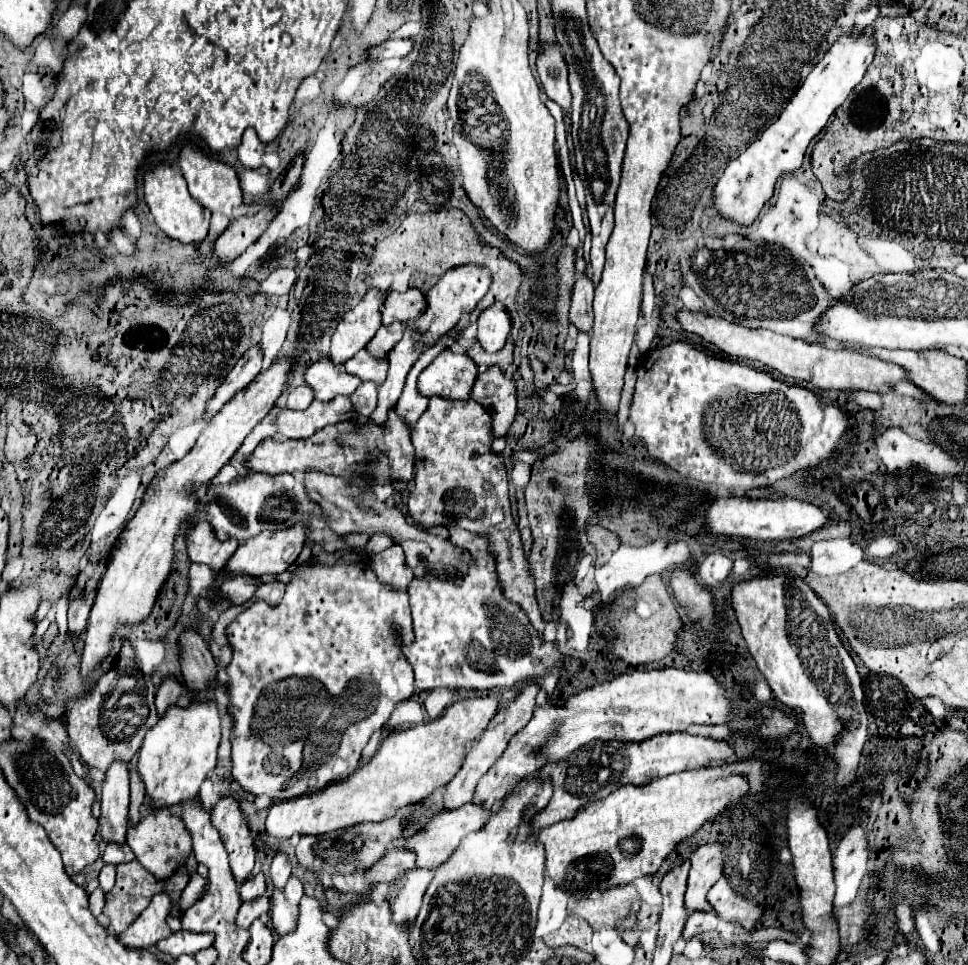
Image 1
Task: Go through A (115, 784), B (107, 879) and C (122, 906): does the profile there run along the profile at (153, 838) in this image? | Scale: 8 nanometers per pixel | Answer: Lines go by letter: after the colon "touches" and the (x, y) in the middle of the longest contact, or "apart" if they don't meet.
A: touches (127, 833)
B: apart
C: touches (154, 876)

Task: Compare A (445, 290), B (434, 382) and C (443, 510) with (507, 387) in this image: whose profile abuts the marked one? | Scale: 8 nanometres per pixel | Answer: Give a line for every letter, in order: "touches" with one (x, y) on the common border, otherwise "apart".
A: apart
B: touches (472, 387)
C: touches (490, 413)

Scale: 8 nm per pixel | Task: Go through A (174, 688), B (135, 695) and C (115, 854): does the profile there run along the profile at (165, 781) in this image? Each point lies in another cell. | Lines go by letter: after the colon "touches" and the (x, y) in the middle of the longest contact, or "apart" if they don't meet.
A: touches (178, 706)
B: touches (146, 734)
C: apart

